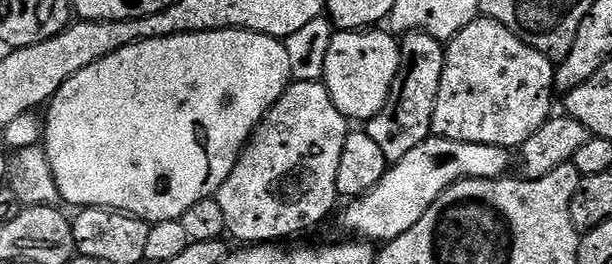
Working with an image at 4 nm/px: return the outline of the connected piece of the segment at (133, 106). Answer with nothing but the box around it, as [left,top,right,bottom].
[45,29,291,225]

